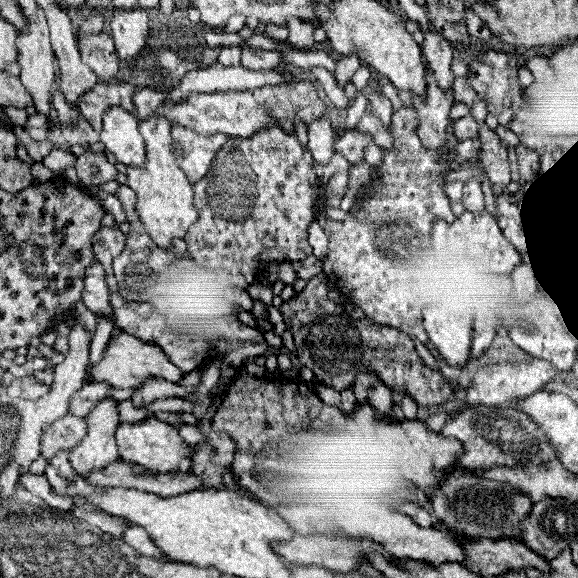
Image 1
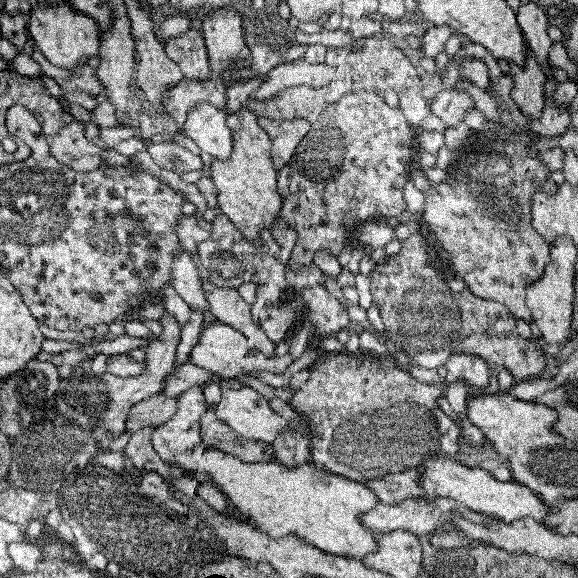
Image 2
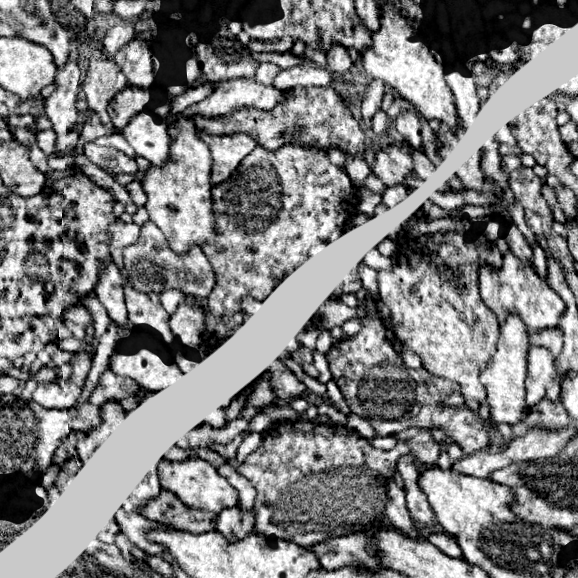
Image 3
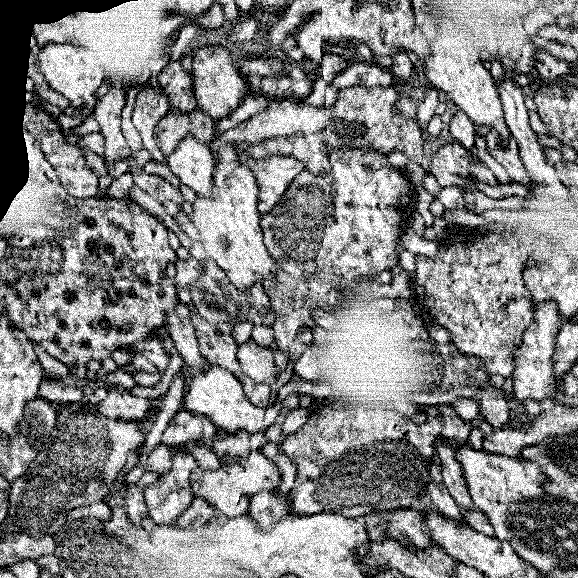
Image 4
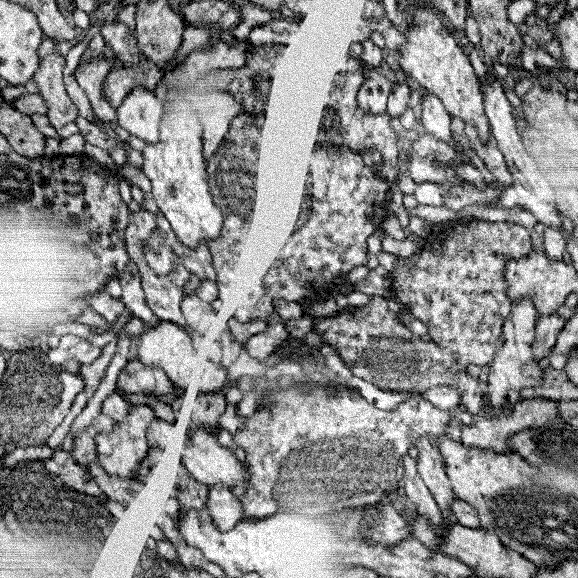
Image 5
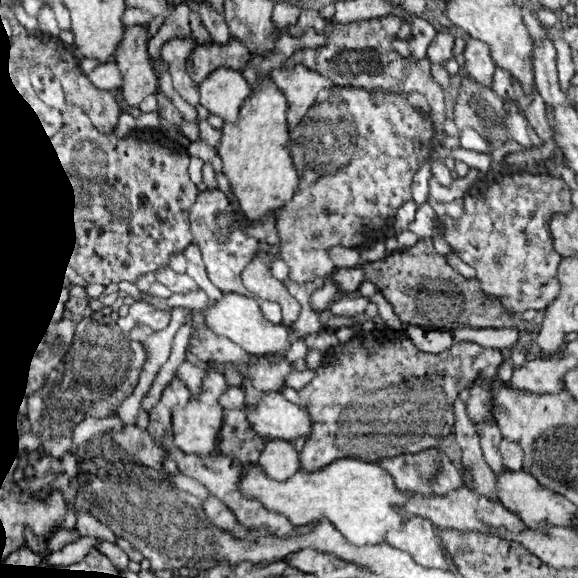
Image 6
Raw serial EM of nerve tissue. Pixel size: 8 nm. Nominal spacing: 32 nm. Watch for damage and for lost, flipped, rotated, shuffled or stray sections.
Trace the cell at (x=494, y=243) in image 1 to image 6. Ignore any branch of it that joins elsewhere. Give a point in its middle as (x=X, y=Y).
(x=576, y=235)

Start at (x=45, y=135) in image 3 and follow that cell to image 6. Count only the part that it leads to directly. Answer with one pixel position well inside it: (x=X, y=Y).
(x=105, y=76)

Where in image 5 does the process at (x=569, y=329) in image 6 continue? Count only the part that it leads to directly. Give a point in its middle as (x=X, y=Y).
(x=514, y=369)

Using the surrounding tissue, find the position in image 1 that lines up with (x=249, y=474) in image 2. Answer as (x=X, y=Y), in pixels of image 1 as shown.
(x=170, y=507)

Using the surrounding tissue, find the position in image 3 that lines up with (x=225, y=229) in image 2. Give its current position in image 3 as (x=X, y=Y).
(x=149, y=234)

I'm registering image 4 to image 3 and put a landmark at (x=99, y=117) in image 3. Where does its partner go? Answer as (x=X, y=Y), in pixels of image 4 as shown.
(x=144, y=142)

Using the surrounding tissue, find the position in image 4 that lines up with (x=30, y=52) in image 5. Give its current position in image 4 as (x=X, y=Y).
(x=94, y=91)

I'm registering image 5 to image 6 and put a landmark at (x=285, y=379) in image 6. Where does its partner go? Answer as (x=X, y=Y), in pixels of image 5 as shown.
(x=222, y=423)

